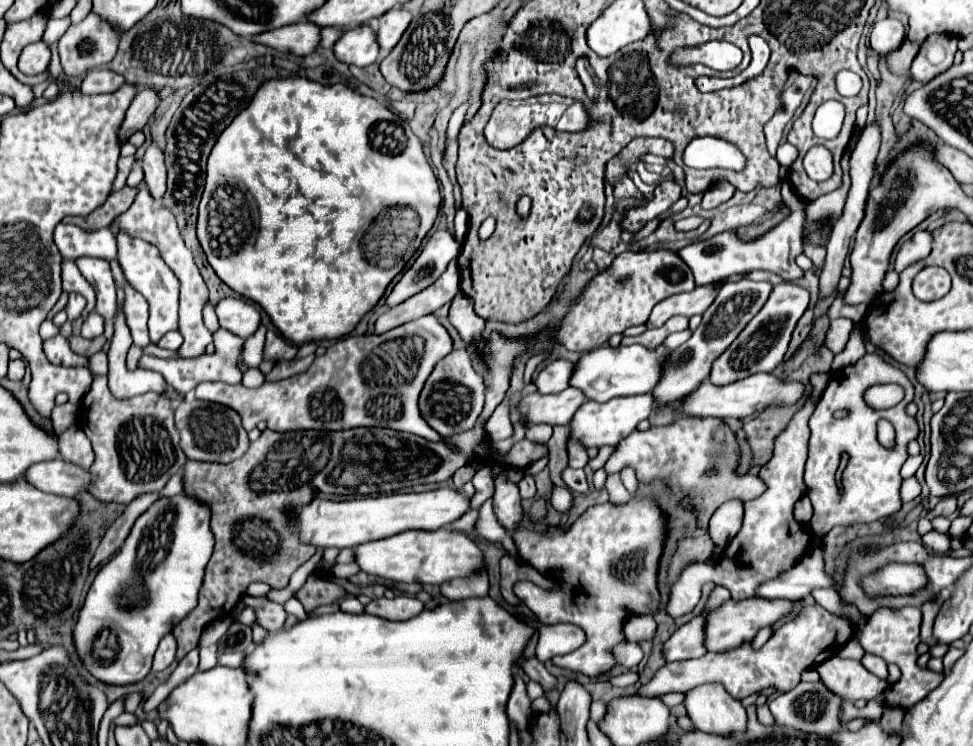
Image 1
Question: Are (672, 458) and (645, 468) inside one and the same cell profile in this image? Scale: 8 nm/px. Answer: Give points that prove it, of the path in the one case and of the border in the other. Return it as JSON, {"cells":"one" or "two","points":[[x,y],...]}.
{"cells":"one","points":[[665,469]]}

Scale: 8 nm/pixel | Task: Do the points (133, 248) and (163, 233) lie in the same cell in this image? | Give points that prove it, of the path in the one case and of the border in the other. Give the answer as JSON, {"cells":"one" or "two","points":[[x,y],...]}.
{"cells":"two","points":[[120,232],[134,238],[143,239],[143,241],[148,241],[160,251],[167,267],[171,269],[180,283],[178,315]]}

